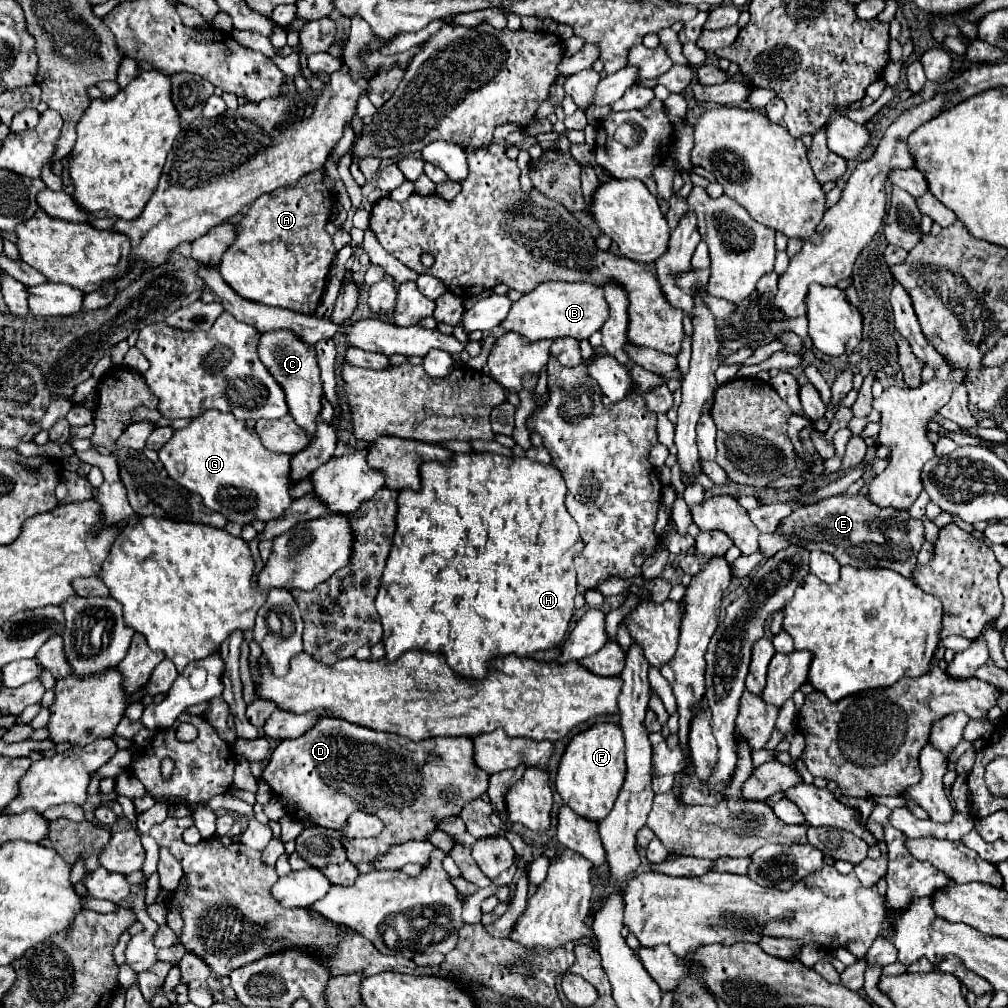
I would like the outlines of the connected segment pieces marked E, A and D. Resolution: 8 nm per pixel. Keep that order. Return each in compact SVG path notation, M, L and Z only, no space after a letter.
M858 492L854 496L838 494L828 500L820 500L810 506L798 506L788 518L784 518L778 526L778 532L782 534L790 544L798 542L808 550L822 550L832 554L842 566L850 564L854 568L890 568L902 576L912 578L916 566L918 566L918 552L924 544L924 522L910 516L908 510L894 510L894 508L880 508L870 502L868 494Z
M310 172L298 184L258 198L236 224L236 240L218 264L222 278L246 300L314 314L336 258L332 236L324 230L332 204L334 194L324 186L322 172Z
M322 718L318 726L314 726L300 738L282 740L272 752L262 778L276 796L288 800L288 814L300 822L314 822L318 826L338 830L346 824L348 816L354 810L376 814L384 822L384 830L378 836L354 838L344 842L348 860L354 864L362 864L372 862L374 858L378 858L378 854L386 854L386 850L390 850L390 846L396 846L396 842L428 840L430 834L438 830L438 822L450 816L458 816L464 804L474 802L488 792L490 774L476 766L472 738L428 738L414 742L398 734L370 730L342 718Z

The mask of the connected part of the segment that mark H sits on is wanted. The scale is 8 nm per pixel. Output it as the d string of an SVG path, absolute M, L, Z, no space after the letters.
M456 454L454 460L450 464L440 464L440 462L426 462L420 466L420 478L422 478L422 488L418 492L414 490L400 490L400 496L398 496L398 514L396 514L396 534L394 534L394 544L392 544L392 552L388 556L388 562L386 562L386 570L384 570L384 576L382 576L382 586L378 590L378 596L376 596L376 610L380 614L380 622L382 622L382 628L384 628L384 636L382 636L382 644L384 644L384 650L386 650L386 660L396 660L404 650L422 650L422 652L434 652L434 654L442 654L446 660L448 660L448 666L458 672L462 678L468 678L468 680L482 680L490 674L492 670L492 664L494 660L498 658L506 658L510 654L518 654L518 656L530 656L534 652L544 652L544 650L552 650L556 646L562 644L562 640L566 638L566 632L568 632L568 626L570 626L570 620L572 620L572 614L574 614L574 596L576 596L576 570L572 566L572 556L582 550L582 542L580 542L580 536L578 536L578 526L576 522L570 518L570 512L566 508L566 484L564 484L564 478L560 474L558 468L554 466L544 466L540 462L534 462L530 458L506 458L506 456L498 456L498 454L472 454L472 456L466 456L466 454Z

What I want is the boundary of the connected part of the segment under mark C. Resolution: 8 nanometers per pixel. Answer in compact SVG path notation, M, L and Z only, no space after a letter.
M278 330L278 332L262 334L258 352L260 352L260 360L266 364L272 376L284 388L290 416L298 422L298 426L308 430L308 434L314 434L316 416L320 412L320 396L322 396L322 380L320 380L320 370L316 364L314 346L308 346L302 340L298 342L298 338L288 330Z

